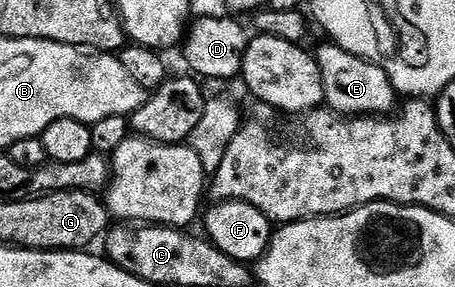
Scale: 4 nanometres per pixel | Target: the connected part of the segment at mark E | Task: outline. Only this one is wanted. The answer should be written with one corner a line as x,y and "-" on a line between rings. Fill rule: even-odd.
324,45
315,50
315,57
323,76
324,105
338,116
388,115
394,109
395,91
383,68
368,62
366,58
348,54
338,46

